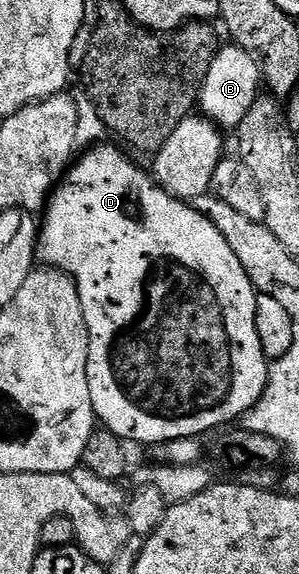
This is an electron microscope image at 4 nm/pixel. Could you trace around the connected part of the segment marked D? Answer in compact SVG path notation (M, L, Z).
M96 144L96 145L93 145L93 146L92 146L92 147L91 147L91 148L88 148L88 149L85 149L85 150L88 150L88 151L86 151L86 152L85 152L85 154L84 154L84 155L82 155L82 154L83 154L83 153L81 153L81 154L80 154L80 155L79 155L79 157L77 157L77 158L76 158L76 159L75 159L75 161L73 161L73 162L72 162L72 163L71 163L71 166L70 166L70 169L69 169L69 170L68 170L68 171L67 171L67 173L65 173L65 175L64 175L64 177L63 177L63 179L62 179L62 181L61 181L61 182L60 182L60 183L59 183L59 185L57 185L57 186L56 186L56 187L55 187L55 189L53 189L53 191L52 191L52 193L51 193L51 195L50 195L50 197L49 197L49 199L48 199L48 201L47 201L47 203L46 203L46 209L45 209L45 210L44 210L44 211L43 211L43 214L42 214L42 217L44 217L44 222L43 222L43 218L42 218L42 225L41 225L41 226L40 226L40 227L39 227L39 241L38 241L38 258L39 258L39 261L40 261L40 262L41 262L41 263L43 263L43 265L44 265L44 266L45 266L45 267L48 267L48 268L51 268L51 269L54 269L54 270L62 270L62 271L64 271L64 272L66 272L66 273L67 273L67 274L68 274L68 275L70 275L70 276L71 276L71 277L72 277L72 278L73 278L73 279L74 279L74 280L75 280L75 281L76 281L76 287L77 287L77 288L78 288L78 296L79 296L79 297L80 297L80 299L81 299L81 300L82 300L82 312L83 312L83 313L84 313L84 319L85 319L85 320L86 320L86 324L87 324L87 325L88 325L88 333L89 333L89 335L90 335L90 349L89 349L89 352L88 352L88 383L89 383L89 384L90 384L90 400L91 400L91 401L92 401L92 407L93 407L93 408L94 408L94 412L95 412L95 413L96 413L96 416L97 416L97 419L98 419L98 422L99 422L99 425L100 425L100 426L101 426L101 427L103 427L103 429L105 429L105 430L108 430L108 431L109 431L109 432L111 432L111 433L114 433L114 434L116 434L116 435L117 435L117 437L119 437L119 438L120 438L120 439L123 439L123 441L124 441L124 442L125 442L125 443L128 443L128 444L131 444L131 442L145 442L145 444L146 444L146 445L148 445L148 446L152 446L152 445L154 445L154 446L153 446L153 447L155 447L155 446L156 446L156 445L157 445L157 444L167 444L167 443L170 443L170 442L173 442L173 441L174 441L174 440L178 440L178 439L179 439L179 438L194 438L194 437L197 437L197 436L204 436L204 433L206 433L206 432L207 432L207 430L212 430L212 429L214 429L214 428L215 428L215 426L224 426L224 425L225 425L225 426L224 426L224 427L227 427L227 426L228 426L228 425L229 425L229 424L232 424L232 423L228 423L228 424L227 424L227 422L232 422L232 421L234 421L234 420L235 420L235 418L236 418L236 421L237 421L237 420L240 420L240 419L243 419L243 416L244 416L244 414L245 414L245 413L246 413L246 412L247 412L247 411L248 411L248 410L249 410L249 409L250 409L250 408L254 408L254 407L255 407L255 406L256 406L256 405L257 405L257 404L258 404L258 400L259 400L259 399L260 399L260 397L261 397L261 396L262 396L262 392L263 392L263 391L264 391L264 389L265 389L265 388L266 388L266 384L267 384L267 383L268 383L268 367L269 367L269 365L270 365L270 362L269 362L269 359L267 359L267 358L265 358L265 356L264 356L264 353L263 353L263 352L262 352L262 344L261 344L261 343L260 343L260 341L259 341L259 340L258 340L258 328L257 328L257 327L256 327L256 299L257 299L257 297L258 297L258 291L257 291L257 289L256 289L256 287L255 287L255 286L253 286L253 284L252 284L252 281L251 281L251 280L250 280L250 276L246 276L246 268L242 268L242 260L238 260L238 256L234 256L234 248L230 248L230 244L228 244L228 243L227 243L227 242L226 242L226 236L222 236L222 232L218 232L218 228L217 228L217 227L216 227L216 226L215 226L215 225L214 225L214 224L213 224L213 223L212 223L212 222L211 222L211 220L209 220L209 218L208 218L208 216L207 216L207 214L203 214L203 212L202 212L202 211L200 211L200 210L197 210L197 209L196 209L196 207L195 207L195 205L192 205L192 204L189 204L189 203L188 203L188 202L187 202L187 201L184 201L184 200L181 200L181 199L179 199L179 198L176 198L176 197L174 197L174 196L173 196L173 194L167 194L167 192L166 192L166 191L164 191L164 189L163 189L163 188L161 188L161 187L160 187L160 186L159 186L159 184L158 184L158 183L156 183L156 179L155 179L155 177L153 177L153 175L152 175L152 174L151 174L151 173L149 173L149 171L148 171L148 170L147 170L147 169L145 169L145 167L144 167L144 170L145 170L145 171L144 171L144 170L143 170L143 168L142 168L142 167L140 167L140 166L135 166L135 164L134 164L134 163L132 163L132 162L131 162L131 160L130 160L130 159L128 159L128 158L127 158L127 156L126 156L126 155L124 155L124 154L123 154L123 152L122 152L122 151L120 151L120 150L118 150L118 149L117 149L117 148L116 148L116 147L114 147L114 146L104 146L104 145L105 145L105 144Z

